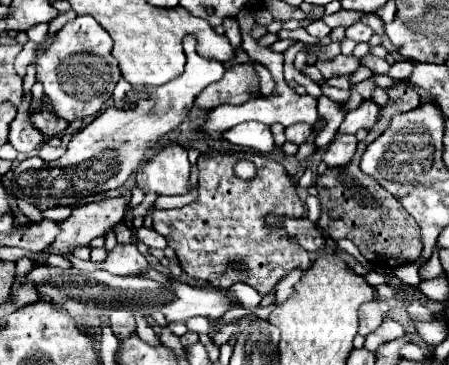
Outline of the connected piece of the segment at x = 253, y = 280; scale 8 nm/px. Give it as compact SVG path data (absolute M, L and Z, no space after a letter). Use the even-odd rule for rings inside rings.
M234 153L198 159L198 197L182 209L154 211L152 229L158 231L174 249L182 271L200 281L208 281L216 289L228 289L230 285L244 281L252 285L262 297L272 295L278 281L290 271L310 267L308 253L290 243L282 231L268 229L264 217L278 213L284 217L304 217L304 203L288 177L286 169L268 155ZM240 159L250 159L256 165L256 177L240 179L234 175L234 165Z

